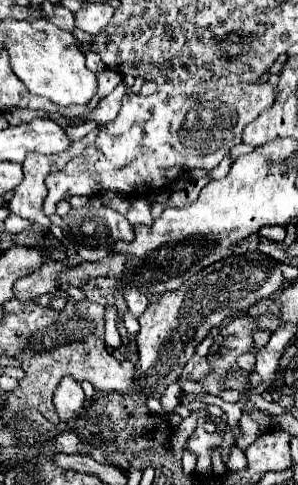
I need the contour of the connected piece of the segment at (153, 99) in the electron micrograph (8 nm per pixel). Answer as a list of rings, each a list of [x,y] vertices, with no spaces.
[[[258,81],[228,85],[224,91],[206,97],[182,97],[182,95],[166,97],[162,93],[152,93],[148,97],[124,95],[118,117],[106,125],[100,125],[94,143],[88,145],[82,155],[68,161],[64,169],[47,176],[45,185],[48,194],[44,201],[44,213],[48,217],[54,215],[58,201],[70,199],[72,195],[96,197],[102,195],[104,191],[118,191],[122,195],[132,195],[132,193],[146,195],[146,193],[154,193],[164,185],[172,185],[184,171],[190,169],[212,171],[234,145],[242,143],[244,127],[274,103],[274,95],[276,95],[274,87]]]

